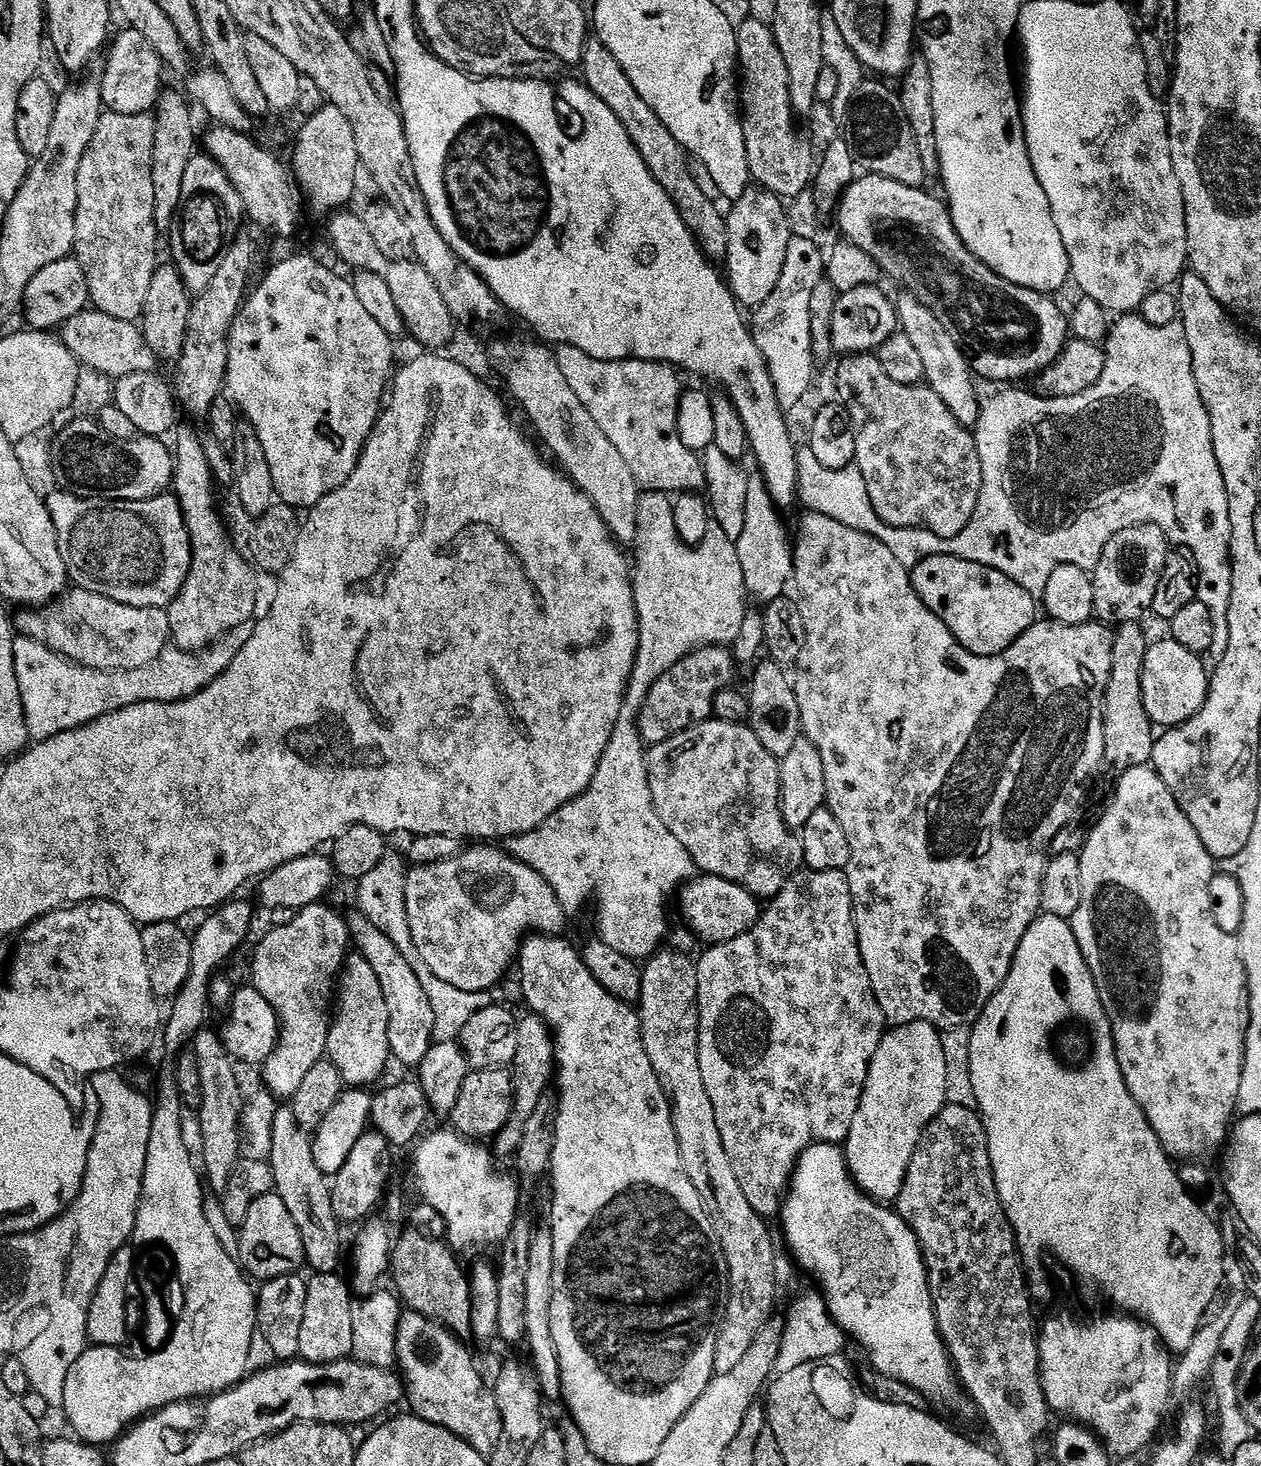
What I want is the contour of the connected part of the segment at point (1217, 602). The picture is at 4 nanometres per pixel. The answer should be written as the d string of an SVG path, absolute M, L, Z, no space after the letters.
M1124 314L1119 317L1120 320L1111 325L1110 331L1106 339L1106 359L1104 361L1104 369L1102 370L1102 376L1098 378L1098 382L1094 382L1094 386L1090 386L1090 390L1082 390L1082 394L1074 394L1070 398L1049 398L1047 396L1041 396L1035 391L1029 390L1029 392L1023 392L1023 387L1020 386L1008 386L1005 392L1000 392L992 401L985 403L980 410L980 418L975 424L974 435L976 437L976 449L980 455L980 461L982 462L982 490L980 491L980 497L978 498L978 506L974 510L974 514L970 518L970 522L966 526L966 530L962 530L962 534L958 534L954 538L947 540L941 536L935 536L926 531L925 528L895 528L890 526L882 518L878 518L878 514L874 510L874 506L870 502L868 497L868 491L866 490L866 478L862 478L862 474L854 466L846 468L839 468L838 470L830 470L826 466L822 466L822 462L818 462L818 458L814 458L814 450L811 446L804 446L797 451L796 461L798 462L798 486L796 487L798 493L799 503L810 512L821 512L826 514L826 518L834 518L834 522L842 522L842 526L850 526L850 530L858 530L859 532L865 532L870 534L874 538L878 538L878 542L882 542L882 546L886 546L890 550L890 554L894 554L894 558L898 558L898 562L902 562L902 566L906 569L913 569L920 561L930 558L931 556L957 556L963 560L969 560L970 562L978 562L982 566L990 566L994 570L998 570L1002 574L1006 574L1006 578L1010 578L1014 582L1018 582L1018 586L1022 586L1022 590L1026 590L1037 598L1043 597L1046 590L1046 582L1050 582L1050 574L1054 574L1054 570L1060 564L1073 564L1079 568L1087 568L1089 570L1095 569L1097 562L1102 558L1102 550L1110 542L1110 538L1114 538L1114 534L1118 534L1122 530L1126 530L1130 526L1135 524L1153 524L1163 530L1168 535L1169 541L1176 546L1186 546L1187 551L1190 553L1193 560L1196 562L1196 599L1202 602L1202 606L1206 606L1206 610L1210 610L1210 618L1216 624L1217 629L1224 630L1228 627L1228 611L1230 610L1230 590L1232 589L1232 531L1230 530L1230 502L1228 501L1228 495L1226 494L1226 482L1222 478L1222 470L1218 466L1218 458L1214 454L1214 438L1212 437L1212 431L1210 430L1210 414L1206 410L1206 406L1202 402L1202 394L1198 390L1198 382L1194 378L1194 362L1192 361L1192 355L1190 354L1190 342L1186 342L1186 330L1183 323L1175 322L1168 326L1152 326L1149 322L1146 322L1140 314Z

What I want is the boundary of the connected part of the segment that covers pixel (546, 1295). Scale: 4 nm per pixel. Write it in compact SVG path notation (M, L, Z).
M537 1231L530 1246L530 1267L526 1281L526 1347L532 1351L536 1364L540 1367L538 1379L540 1394L545 1401L559 1401L564 1394L562 1370L558 1362L558 1346L554 1346L554 1334L550 1331L550 1302L554 1302L554 1242L551 1231Z

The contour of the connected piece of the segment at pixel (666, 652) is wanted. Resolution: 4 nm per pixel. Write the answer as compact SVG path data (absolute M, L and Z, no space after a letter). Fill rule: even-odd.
M640 492L640 501L638 502L638 522L636 541L634 549L636 549L636 560L634 556L634 571L632 572L632 589L634 590L634 602L636 603L636 613L638 614L638 630L640 631L640 641L638 642L638 654L634 658L634 666L632 673L628 679L628 689L624 692L624 705L618 714L618 722L614 726L614 734L610 734L610 742L606 746L606 750L602 754L602 758L598 762L598 770L594 774L594 778L590 782L590 786L578 798L574 798L570 802L566 802L566 806L562 806L554 814L550 814L550 818L546 818L546 822L542 822L542 826L538 826L533 832L527 832L521 836L509 839L506 844L506 851L515 856L516 860L522 862L526 866L530 866L534 870L538 870L538 874L542 874L542 878L546 878L546 882L550 882L550 886L554 890L554 894L558 898L558 902L562 902L564 911L569 914L575 914L588 899L596 892L596 928L600 931L602 940L594 940L583 947L582 955L587 964L587 968L594 974L595 980L610 993L614 993L616 997L625 1003L637 1003L641 996L641 967L637 966L631 960L647 961L649 956L656 955L665 947L664 939L668 936L668 899L677 895L678 889L689 883L697 875L698 869L694 858L690 858L690 854L686 850L686 846L682 846L682 842L678 842L678 838L674 838L674 834L670 834L670 830L666 830L666 822L662 822L662 818L658 818L658 810L654 810L654 798L650 790L650 782L648 781L648 758L646 755L646 743L640 736L639 732L639 714L643 709L643 704L651 692L651 688L656 682L675 663L680 659L686 658L691 652L698 651L702 647L710 647L712 645L732 646L736 639L740 638L739 631L742 630L742 622L744 615L749 611L750 597L744 579L742 578L742 566L738 563L738 550L736 549L736 541L731 540L726 534L726 530L722 530L714 522L709 523L706 530L706 538L702 538L702 542L695 546L691 544L683 544L678 538L678 530L674 526L674 510L672 505L673 497L666 492Z

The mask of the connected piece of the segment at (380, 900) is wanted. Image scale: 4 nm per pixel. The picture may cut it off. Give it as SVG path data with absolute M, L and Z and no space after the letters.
M392 850L385 851L382 862L378 862L378 866L374 866L374 870L370 870L370 874L366 874L358 882L357 888L360 889L357 890L356 896L360 899L359 911L370 922L374 922L374 926L378 926L378 930L382 930L382 934L386 934L386 938L394 942L394 946L398 946L406 962L410 962L414 974L418 974L418 982L422 982L422 990L426 990L426 998L430 998L430 1006L434 1010L433 1041L437 1044L450 1042L459 1037L466 1022L470 1022L470 1018L474 1018L478 1010L493 1007L493 993L458 990L458 986L450 986L450 982L442 982L442 978L438 978L438 974L434 974L430 966L426 966L422 954L418 954L414 946L414 934L410 934L410 922L406 918L406 878L409 865L401 853L400 856Z

